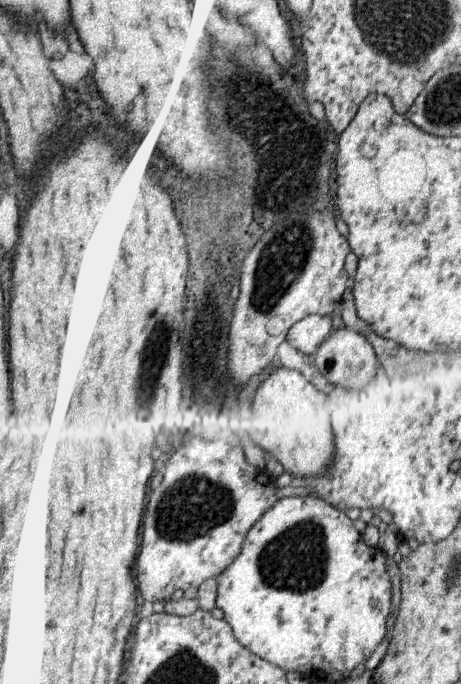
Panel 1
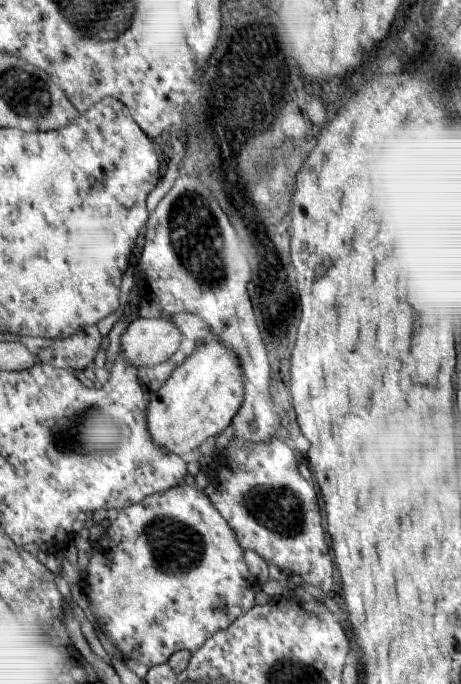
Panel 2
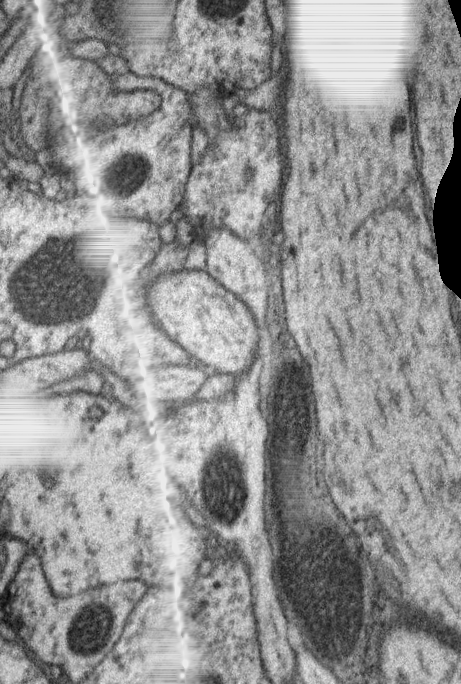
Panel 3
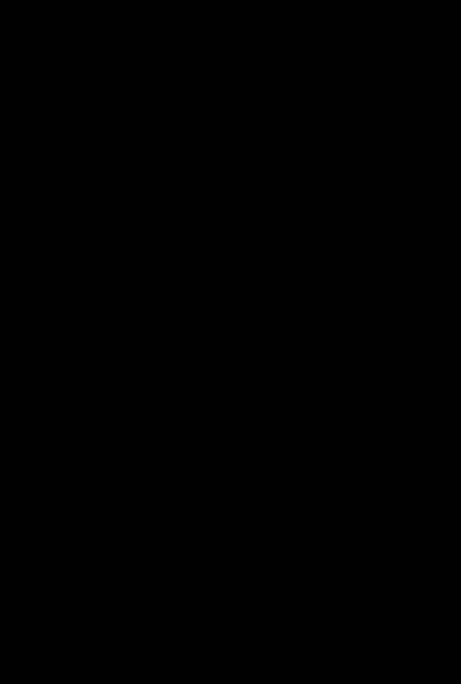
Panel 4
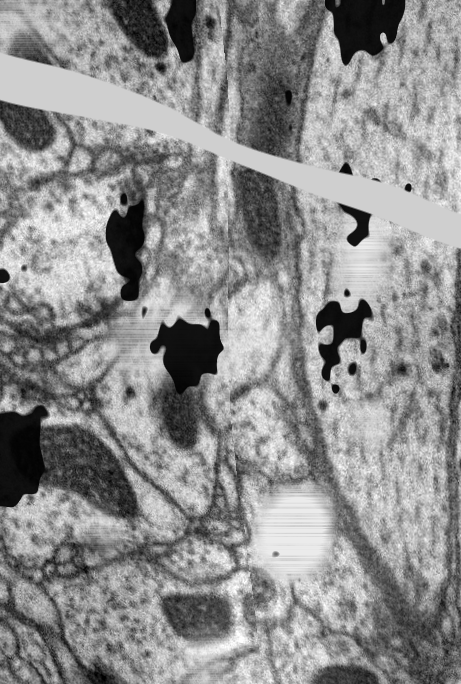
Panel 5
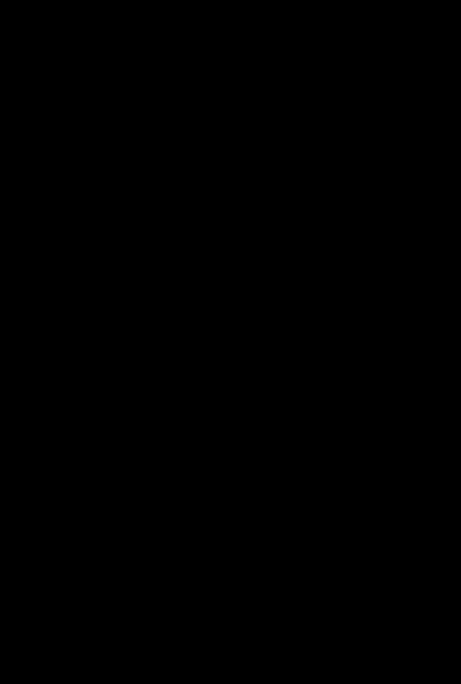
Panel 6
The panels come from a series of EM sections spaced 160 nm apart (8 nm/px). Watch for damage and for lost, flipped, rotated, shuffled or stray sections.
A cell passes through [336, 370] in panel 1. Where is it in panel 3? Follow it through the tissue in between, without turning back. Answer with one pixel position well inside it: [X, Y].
[173, 383]

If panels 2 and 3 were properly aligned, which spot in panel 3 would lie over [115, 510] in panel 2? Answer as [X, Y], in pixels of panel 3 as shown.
[76, 198]

